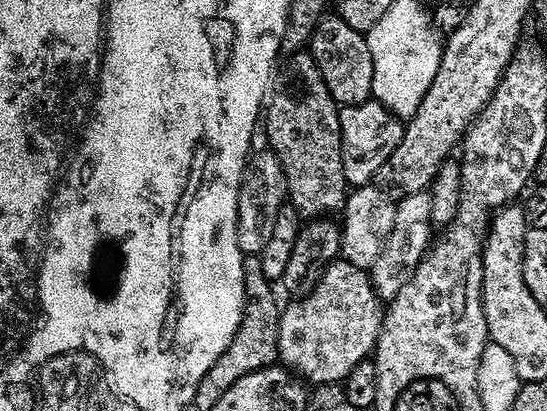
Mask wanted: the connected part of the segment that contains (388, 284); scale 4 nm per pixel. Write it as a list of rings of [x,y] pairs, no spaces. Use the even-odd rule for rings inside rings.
[[[418,194],[402,198],[395,207],[393,228],[386,240],[382,254],[369,270],[369,277],[378,292],[380,299],[389,304],[401,294],[401,290],[408,286],[416,274],[417,268],[426,258],[435,236],[435,227],[432,222],[432,195]]]

